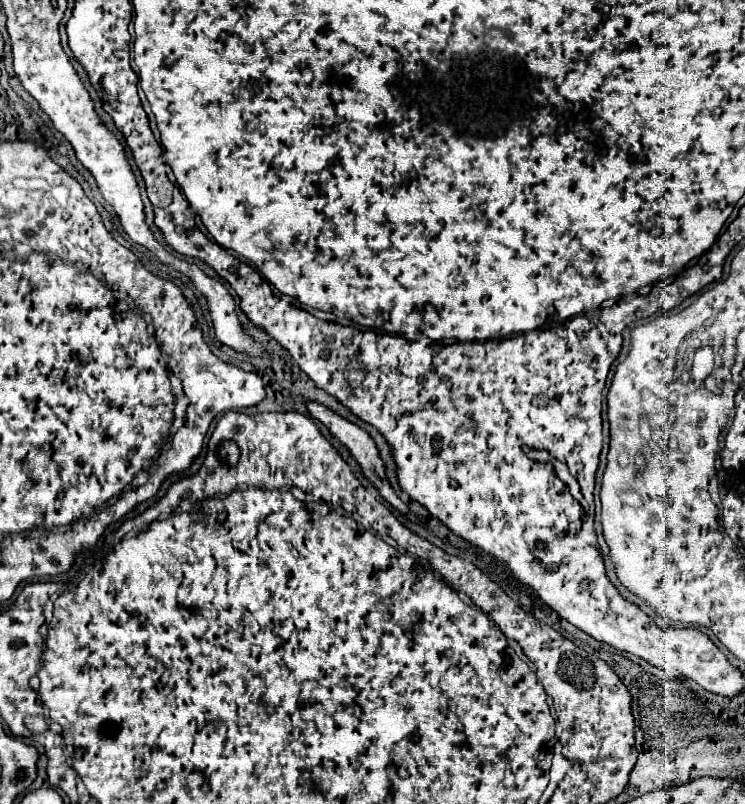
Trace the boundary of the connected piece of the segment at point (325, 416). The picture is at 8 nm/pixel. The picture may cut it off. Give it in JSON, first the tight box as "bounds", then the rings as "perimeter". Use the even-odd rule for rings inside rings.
{"bounds":[305,401,409,515],"perimeter":[[[307,401],[305,403],[311,417],[319,419],[353,455],[353,459],[359,463],[359,467],[363,469],[363,475],[375,485],[375,489],[381,493],[381,497],[385,501],[389,501],[395,509],[399,509],[401,513],[409,515],[407,505],[391,491],[391,485],[385,479],[385,467],[383,461],[379,459],[379,451],[373,443],[373,439],[369,437],[367,431],[363,431],[359,425],[351,423],[349,419],[335,415],[333,409],[317,403],[317,401]]]}

